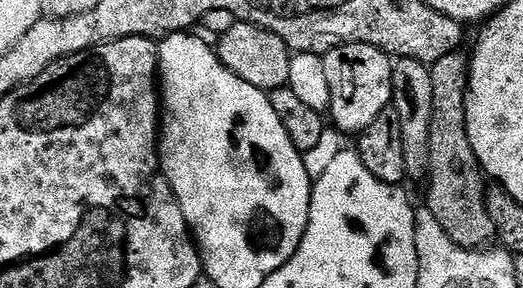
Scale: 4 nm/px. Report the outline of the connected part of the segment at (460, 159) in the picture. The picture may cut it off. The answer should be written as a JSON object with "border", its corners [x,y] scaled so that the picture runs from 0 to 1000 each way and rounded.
{"border":[[[883,177],[868,181],[866,188],[851,188],[851,201],[843,201],[836,212],[834,222],[822,226],[824,240],[824,267],[828,271],[828,424],[824,427],[824,531],[820,535],[820,576],[816,580],[816,608],[813,615],[813,642],[816,639],[816,694],[813,694],[813,715],[816,726],[824,733],[828,743],[828,757],[836,757],[836,771],[843,771],[843,785],[851,799],[851,813],[857,819],[860,833],[874,854],[881,854],[883,861],[897,861],[902,868],[916,868],[922,865],[925,854],[922,847],[931,847],[937,840],[937,833],[945,837],[948,830],[946,816],[946,788],[943,785],[943,764],[935,757],[935,743],[931,740],[931,674],[933,656],[929,649],[924,653],[924,625],[927,628],[925,601],[920,594],[916,566],[912,563],[912,549],[904,535],[904,507],[897,493],[897,451],[893,448],[893,257],[897,247],[897,208],[891,191],[887,191]]]}

